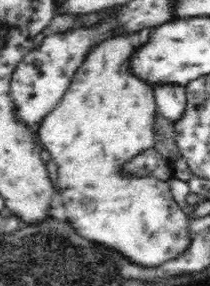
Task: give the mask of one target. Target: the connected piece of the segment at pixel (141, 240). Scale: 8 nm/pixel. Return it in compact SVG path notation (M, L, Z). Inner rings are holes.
M113 34L111 38L107 38L105 42L99 42L97 46L91 48L91 52L87 54L85 62L79 66L73 75L73 82L67 87L67 92L63 95L63 100L57 104L57 106L49 113L45 115L42 122L37 125L34 129L34 133L37 136L37 142L41 149L49 152L53 162L57 165L57 170L59 170L59 178L56 186L60 188L62 194L63 207L65 211L65 218L67 222L73 225L73 228L77 230L79 236L87 238L87 240L93 240L93 242L99 242L103 245L105 250L113 249L123 257L135 262L137 265L144 267L156 267L162 265L164 262L170 261L171 259L177 258L178 254L181 254L191 242L194 234L190 232L191 220L188 213L181 210L179 205L174 201L173 195L171 194L169 188L169 182L161 181L155 179L155 177L131 177L131 175L123 175L120 168L123 164L127 164L129 158L133 158L135 154L141 154L149 148L153 148L156 145L154 122L156 116L156 100L153 98L154 92L151 88L151 84L139 80L135 74L127 74L131 72L131 66L129 66L129 56L133 56L133 50L135 50L135 44L131 42L131 34Z

